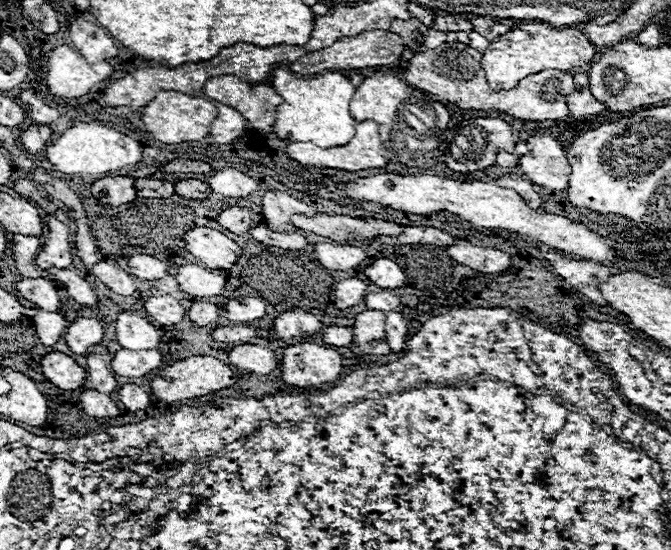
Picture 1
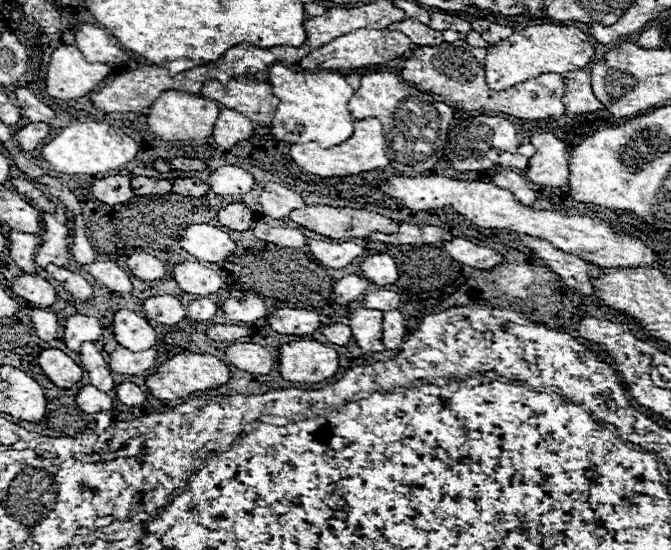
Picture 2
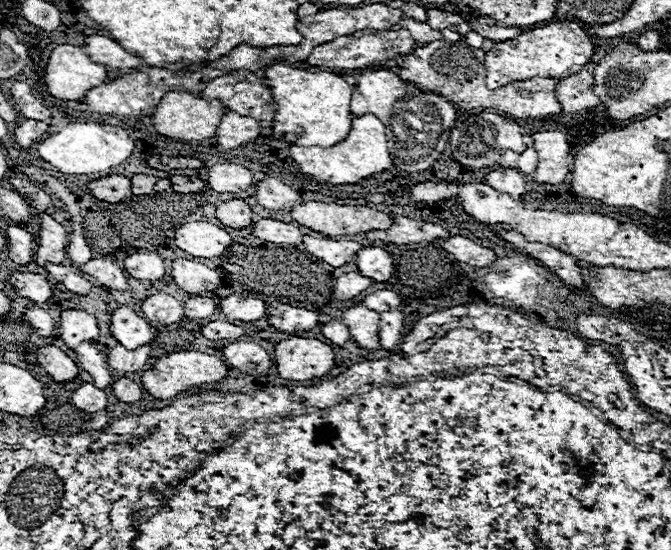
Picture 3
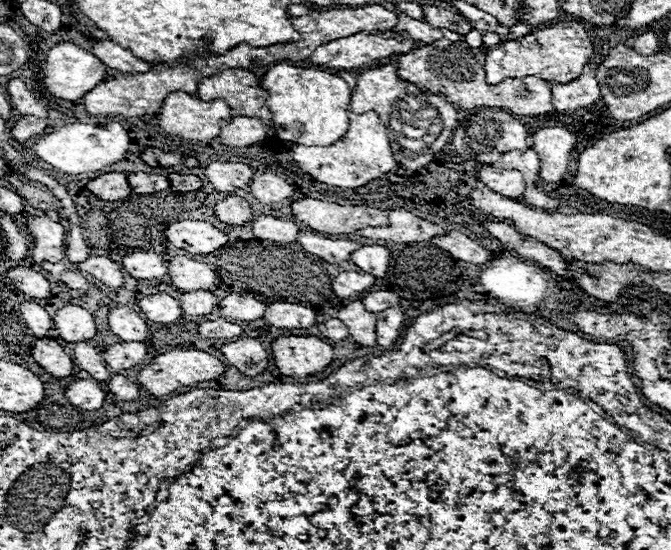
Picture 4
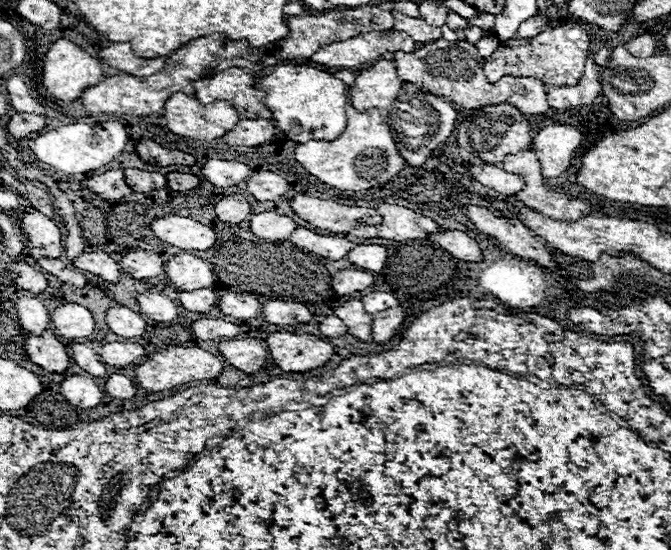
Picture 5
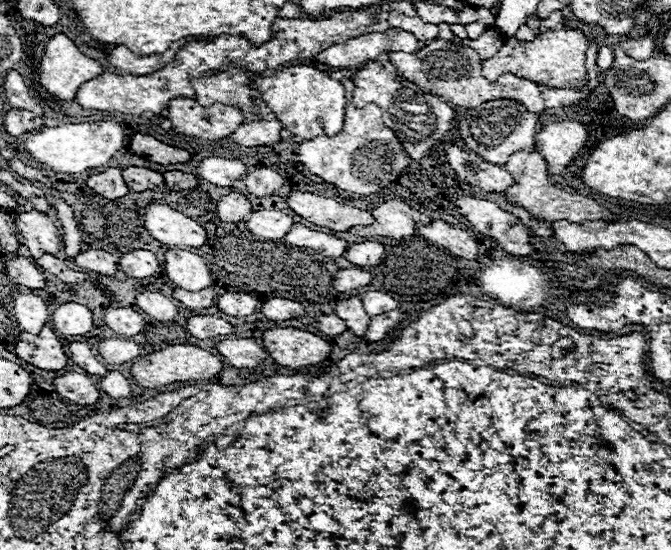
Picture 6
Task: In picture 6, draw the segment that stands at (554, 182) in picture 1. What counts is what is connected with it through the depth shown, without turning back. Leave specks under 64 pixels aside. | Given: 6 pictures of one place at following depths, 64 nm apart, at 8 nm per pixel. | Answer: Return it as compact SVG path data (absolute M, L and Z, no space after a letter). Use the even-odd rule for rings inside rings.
M576 120L552 122L536 134L536 152L548 162L550 174L560 174L568 162L584 148L588 130Z

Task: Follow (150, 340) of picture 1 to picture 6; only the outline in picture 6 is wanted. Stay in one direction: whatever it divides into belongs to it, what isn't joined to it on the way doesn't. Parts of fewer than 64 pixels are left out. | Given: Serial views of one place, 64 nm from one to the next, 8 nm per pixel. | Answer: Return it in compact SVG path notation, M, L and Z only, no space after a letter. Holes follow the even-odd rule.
M106 308L104 322L108 328L122 336L136 336L146 326L146 320L132 308Z

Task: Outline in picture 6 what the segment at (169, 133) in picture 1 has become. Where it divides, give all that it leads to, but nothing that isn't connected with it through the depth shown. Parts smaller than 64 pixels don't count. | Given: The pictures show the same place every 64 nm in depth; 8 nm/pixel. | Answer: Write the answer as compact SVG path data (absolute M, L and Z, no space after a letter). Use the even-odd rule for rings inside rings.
M192 98L172 100L168 106L168 118L176 132L204 140L222 140L246 122L242 112L234 106L214 104L204 108Z

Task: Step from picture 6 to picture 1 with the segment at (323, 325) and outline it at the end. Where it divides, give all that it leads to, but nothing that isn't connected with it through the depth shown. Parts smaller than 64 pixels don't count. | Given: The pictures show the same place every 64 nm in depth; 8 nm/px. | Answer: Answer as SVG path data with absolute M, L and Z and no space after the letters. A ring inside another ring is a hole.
M334 324L334 326L326 326L322 330L322 340L330 346L348 346L354 340L354 334L352 334L352 328Z

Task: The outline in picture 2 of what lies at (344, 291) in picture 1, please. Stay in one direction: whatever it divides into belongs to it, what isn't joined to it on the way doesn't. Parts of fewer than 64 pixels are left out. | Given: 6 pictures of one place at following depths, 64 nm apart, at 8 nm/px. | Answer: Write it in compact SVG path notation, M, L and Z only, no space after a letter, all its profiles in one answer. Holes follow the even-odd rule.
M348 274L344 278L340 278L336 284L334 284L334 302L340 304L340 306L346 306L348 302L352 300L358 300L366 288L370 286L370 280L364 278L364 276L356 276L356 274Z

